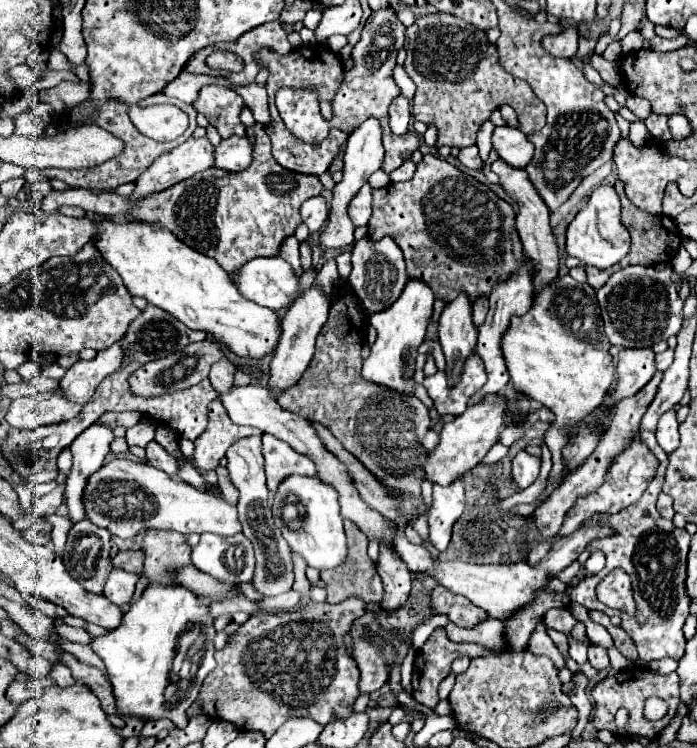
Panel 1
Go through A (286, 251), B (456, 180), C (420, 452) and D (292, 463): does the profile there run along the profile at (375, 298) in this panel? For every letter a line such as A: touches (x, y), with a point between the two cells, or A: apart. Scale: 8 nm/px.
A: apart
B: touches (399, 249)
C: touches (359, 300)
D: apart

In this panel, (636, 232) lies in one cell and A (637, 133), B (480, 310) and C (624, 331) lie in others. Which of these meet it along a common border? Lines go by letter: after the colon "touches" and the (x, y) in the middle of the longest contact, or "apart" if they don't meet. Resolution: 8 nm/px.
A: apart
B: apart
C: touches (623, 268)

